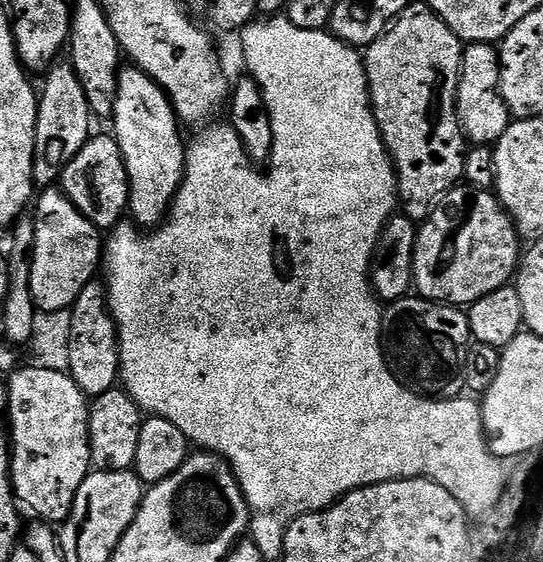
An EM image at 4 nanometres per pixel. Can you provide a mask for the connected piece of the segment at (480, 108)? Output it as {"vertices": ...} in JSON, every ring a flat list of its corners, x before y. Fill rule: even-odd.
{"vertices":[[489,42,470,43,463,51,459,76,459,117,468,139,475,144,498,142,513,121,512,112,499,91,501,68,498,49]]}

